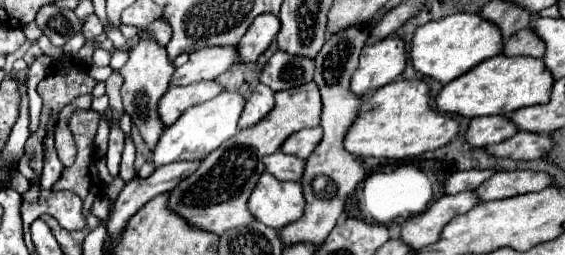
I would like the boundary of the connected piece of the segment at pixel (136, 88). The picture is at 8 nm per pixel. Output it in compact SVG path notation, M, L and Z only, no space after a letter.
M140 36L138 42L128 50L128 62L120 68L120 70L112 70L110 66L94 67L88 69L91 78L97 81L105 81L112 72L122 74L124 84L122 84L122 102L124 102L124 110L132 116L132 122L138 126L138 130L142 132L144 142L148 144L148 148L152 150L164 130L164 126L160 124L160 118L156 114L156 104L162 98L162 94L168 90L170 86L170 76L174 72L174 64L168 58L168 52L162 44L158 44L154 38L148 36Z

